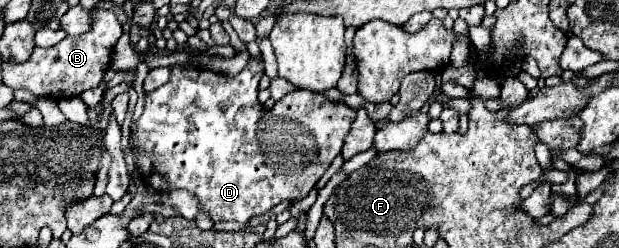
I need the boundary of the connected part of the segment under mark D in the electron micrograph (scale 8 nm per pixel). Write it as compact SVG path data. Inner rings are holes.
M250 57L248 65L238 73L238 75L222 75L222 73L214 73L208 69L196 69L196 67L184 67L184 65L172 65L170 67L170 79L152 91L152 95L148 93L144 97L144 113L142 117L136 121L136 133L132 135L132 149L134 149L134 159L136 165L140 169L142 179L158 189L158 191L168 191L168 189L186 189L192 195L198 197L200 203L200 211L208 213L210 219L216 221L238 221L240 225L246 225L252 217L264 215L268 213L274 205L282 203L282 201L298 201L304 199L310 189L316 185L316 181L322 177L322 173L330 167L330 163L334 161L336 155L340 155L342 151L342 141L346 137L346 133L350 131L350 125L356 117L356 111L344 103L338 101L330 101L320 93L310 93L310 91L300 91L300 93L288 93L284 99L276 101L276 105L266 111L258 101L259 81L260 77L264 75L264 61L262 57L254 59Z

